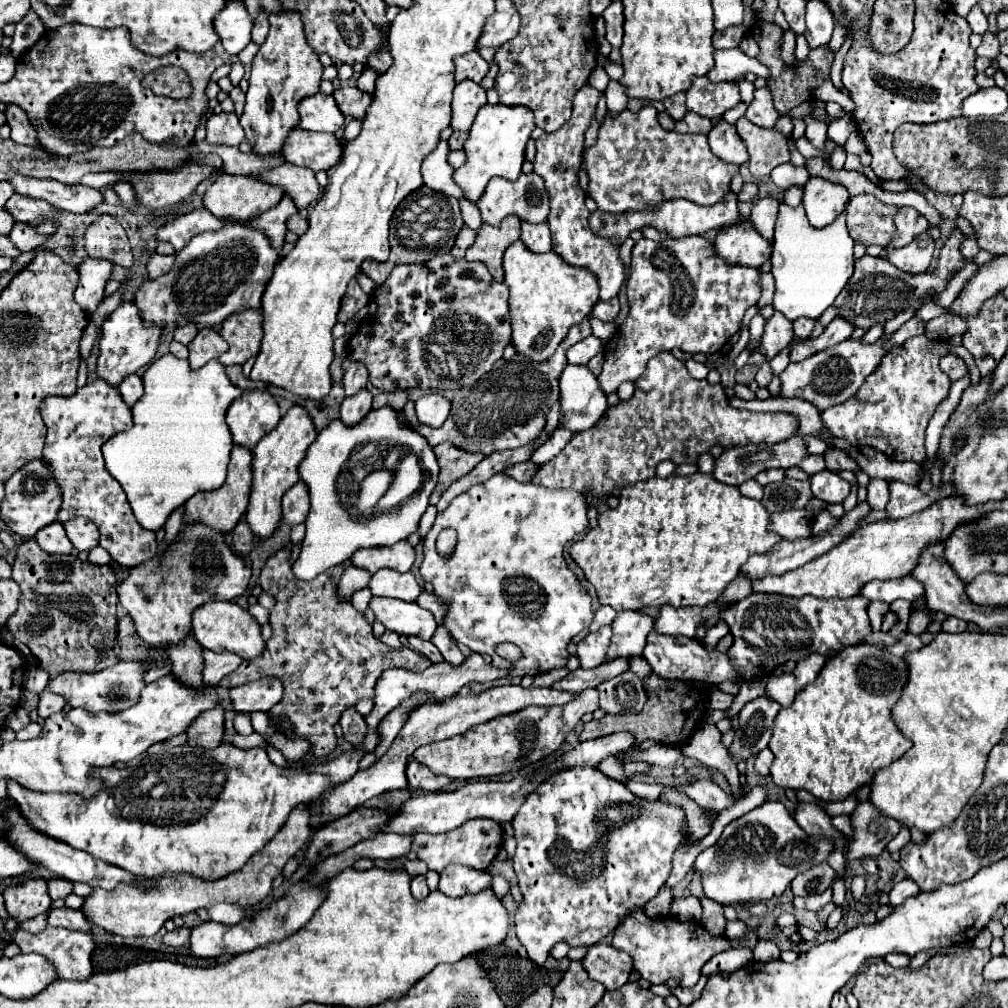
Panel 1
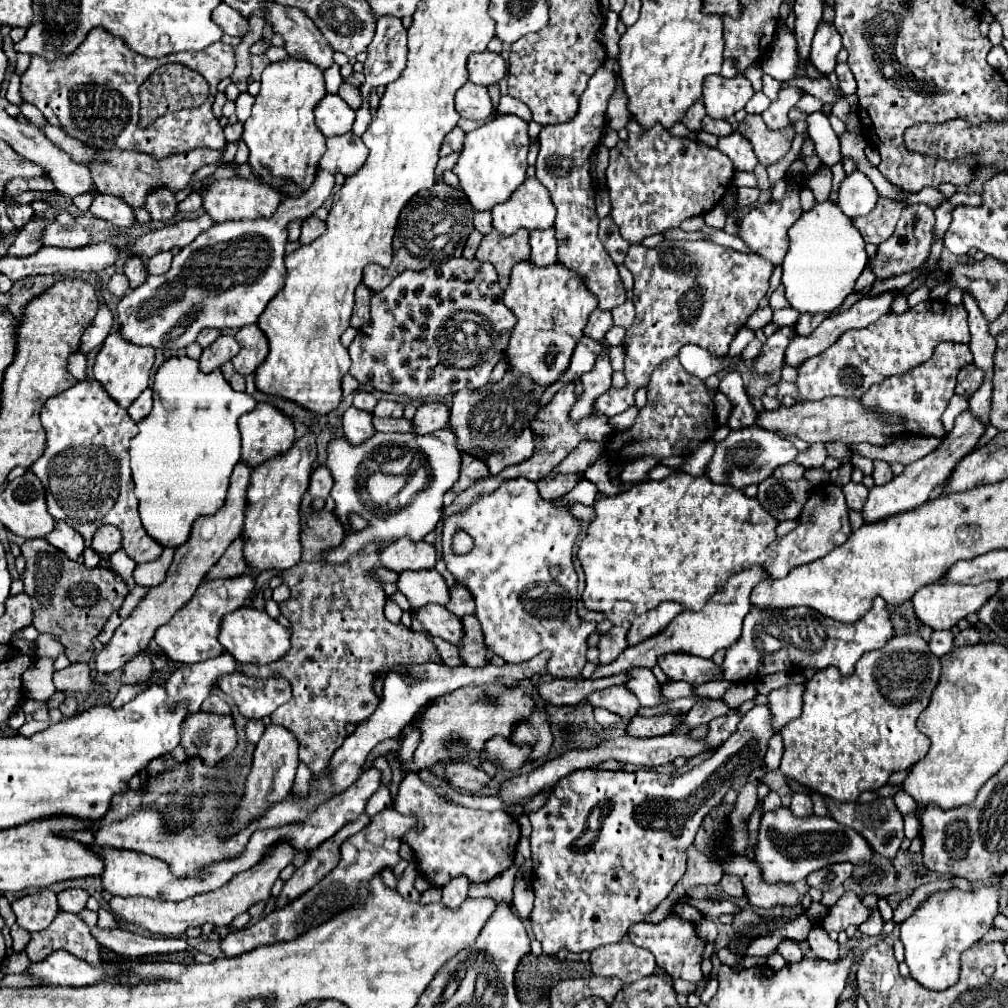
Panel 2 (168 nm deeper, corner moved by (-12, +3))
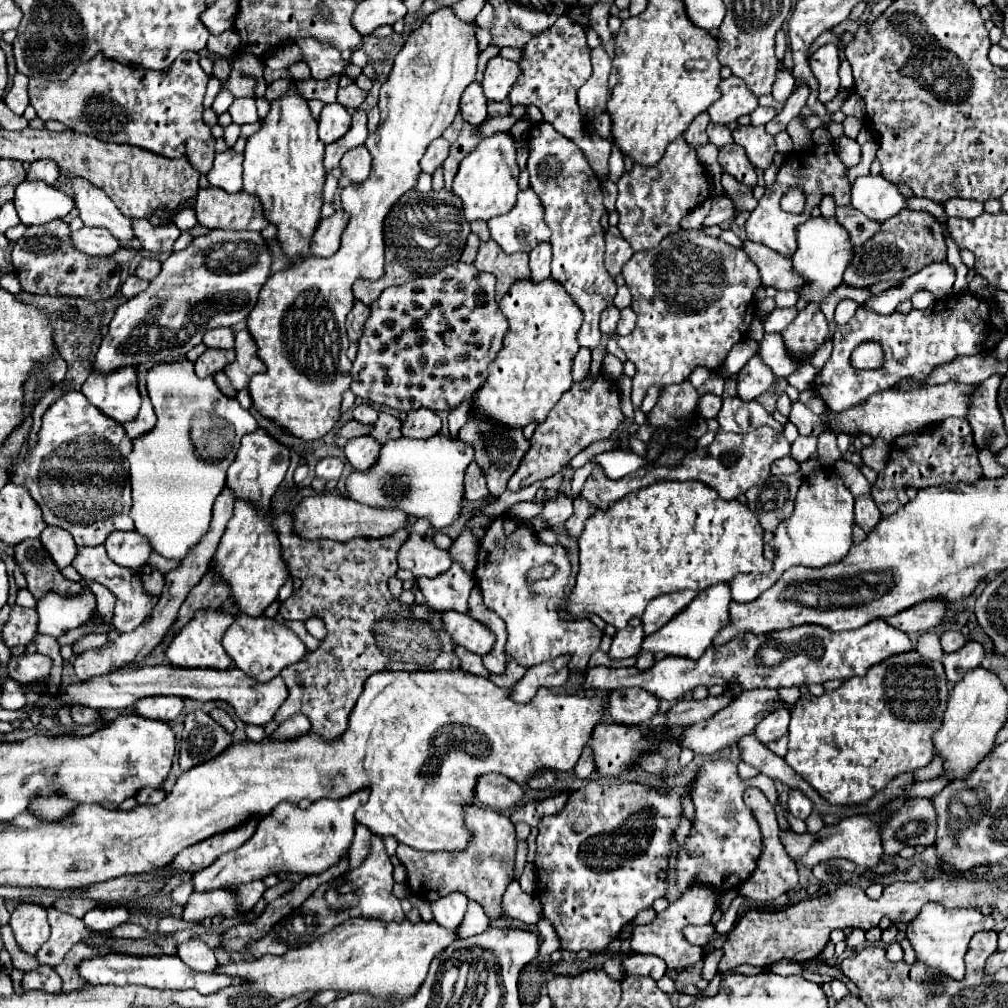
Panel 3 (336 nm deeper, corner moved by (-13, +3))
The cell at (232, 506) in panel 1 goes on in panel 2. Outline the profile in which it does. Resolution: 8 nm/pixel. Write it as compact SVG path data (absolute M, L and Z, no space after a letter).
M238 463L234 467L232 477L230 477L228 495L226 495L226 501L220 507L220 511L216 511L214 515L196 519L190 539L182 547L178 547L174 553L174 561L166 573L166 581L148 591L144 601L140 601L140 605L134 609L134 613L118 627L118 631L114 633L110 643L94 655L94 669L98 673L112 673L112 671L120 669L126 661L144 653L148 649L156 629L162 627L164 623L168 623L168 619L172 619L172 615L180 607L184 607L184 603L188 603L192 599L194 591L198 589L198 585L204 579L204 575L208 573L208 569L222 557L226 547L236 537L240 537L242 525L244 525L244 505L246 505L246 489L250 485L250 473L252 473L252 469L242 463Z

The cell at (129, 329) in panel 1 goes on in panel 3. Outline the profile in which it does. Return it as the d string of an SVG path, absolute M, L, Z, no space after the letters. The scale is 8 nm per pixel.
M133 365L121 367L105 375L91 371L81 391L97 409L101 409L117 423L135 419L141 407L141 395L137 389L137 371Z

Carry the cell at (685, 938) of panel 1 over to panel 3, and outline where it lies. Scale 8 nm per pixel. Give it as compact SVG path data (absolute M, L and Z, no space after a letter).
M701 883L693 885L675 903L671 903L663 913L659 913L653 923L639 925L633 929L631 949L635 953L651 953L651 955L661 957L669 969L687 969L687 967L699 963L703 959L703 947L691 945L685 939L683 929L693 923L711 923L711 915L717 909L717 899L719 899L719 891L715 891L713 887L707 887Z

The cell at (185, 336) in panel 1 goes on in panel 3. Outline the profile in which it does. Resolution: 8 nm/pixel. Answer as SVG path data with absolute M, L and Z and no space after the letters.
M225 327L209 329L203 337L203 343L213 349L231 349L233 347L233 333L231 333L231 329L225 329Z

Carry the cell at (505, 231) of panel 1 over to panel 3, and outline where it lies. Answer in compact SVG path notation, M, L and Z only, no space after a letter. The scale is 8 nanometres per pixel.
M493 239L479 245L475 267L479 271L493 273L497 277L497 301L507 293L513 281L529 277L529 255L517 251L513 255L505 253Z

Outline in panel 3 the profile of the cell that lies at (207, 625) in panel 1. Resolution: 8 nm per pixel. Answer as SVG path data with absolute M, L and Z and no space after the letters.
M237 615L231 627L225 631L223 637L223 647L227 655L233 659L235 667L245 671L249 677L257 681L269 681L275 675L281 673L283 667L293 665L303 659L307 653L303 641L283 623L277 623L275 619L269 619L265 615L261 617L251 617L251 615Z

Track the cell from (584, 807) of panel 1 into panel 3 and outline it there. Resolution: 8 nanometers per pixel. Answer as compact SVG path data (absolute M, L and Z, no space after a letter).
M607 777L607 779L595 779L589 781L587 787L573 791L563 807L563 811L543 817L537 825L539 835L537 835L537 853L535 853L535 867L537 867L537 895L541 899L543 905L543 917L551 921L551 925L555 927L555 933L559 937L561 949L567 951L581 951L581 949L589 949L591 953L601 953L607 949L607 945L619 937L621 929L643 909L651 907L655 899L663 897L667 893L669 887L669 855L671 855L671 841L673 841L673 833L675 829L681 825L683 821L683 799L691 795L693 791L693 783L695 779L691 779L687 785L681 787L673 787L671 791L661 791L657 787L651 787L647 783L639 783L639 781L623 781L617 777Z

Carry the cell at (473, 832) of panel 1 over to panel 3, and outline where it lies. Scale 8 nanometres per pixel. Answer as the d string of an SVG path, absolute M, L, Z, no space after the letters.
M471 803L463 807L465 825L471 831L469 845L463 851L417 851L409 845L397 847L397 857L407 869L407 885L413 895L419 895L427 901L437 901L439 897L459 891L469 899L479 901L487 915L495 921L499 917L499 903L505 887L515 879L513 863L515 863L515 847L517 835L515 826L509 817L497 813L479 803Z

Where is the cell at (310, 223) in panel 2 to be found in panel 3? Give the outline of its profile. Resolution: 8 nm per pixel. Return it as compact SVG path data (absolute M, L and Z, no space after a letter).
M337 211L333 213L331 217L327 219L321 219L315 233L313 233L313 239L311 239L311 245L309 245L309 251L313 255L319 255L319 257L329 257L337 251L339 247L339 241L341 241L341 231L345 229L345 223L347 223L347 215L343 211Z

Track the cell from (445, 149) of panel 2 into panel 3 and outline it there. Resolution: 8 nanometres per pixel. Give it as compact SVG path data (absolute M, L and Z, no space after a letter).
M441 137L441 139L435 139L431 145L429 145L429 149L427 149L427 153L423 155L423 159L421 159L421 169L425 171L425 173L433 173L445 159L447 159L447 155L449 155L449 141L445 139L445 137Z

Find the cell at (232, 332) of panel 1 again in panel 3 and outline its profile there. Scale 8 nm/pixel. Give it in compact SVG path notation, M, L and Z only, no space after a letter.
M247 329L237 333L235 351L237 351L237 359L229 367L225 367L225 373L231 379L235 391L239 391L239 389L245 389L249 385L249 381L255 373L265 371L265 363L259 359L257 343Z

